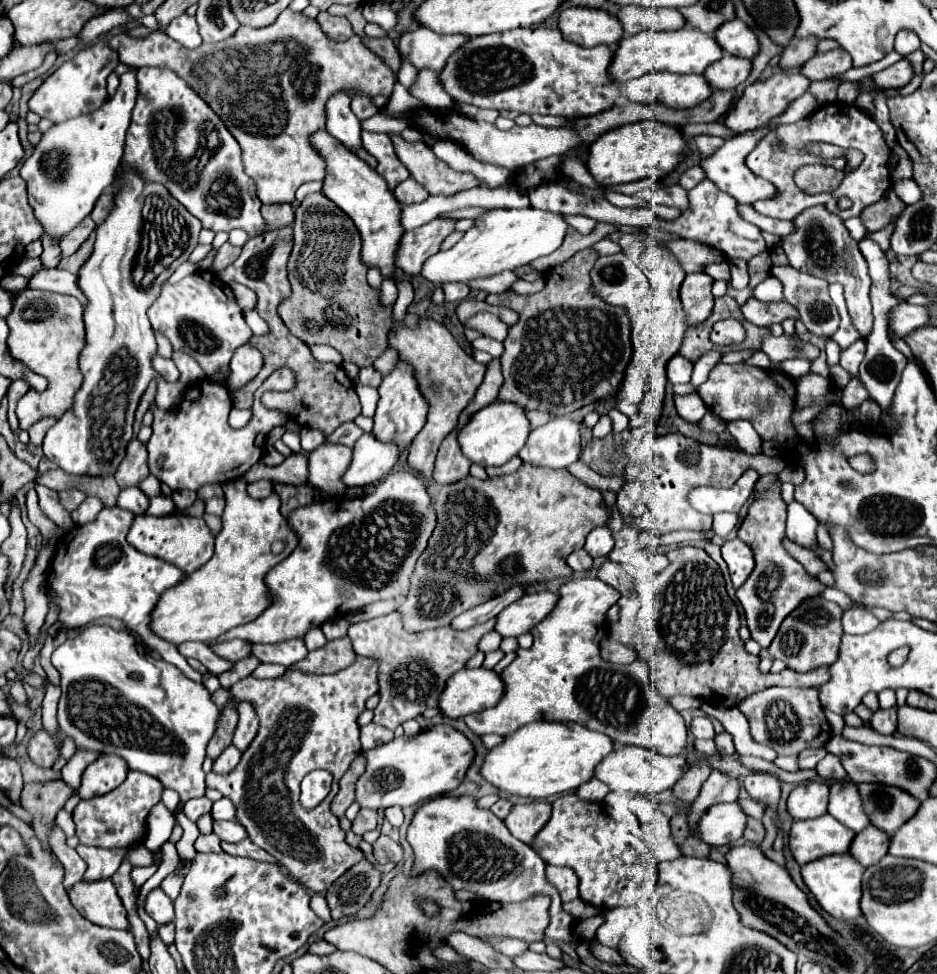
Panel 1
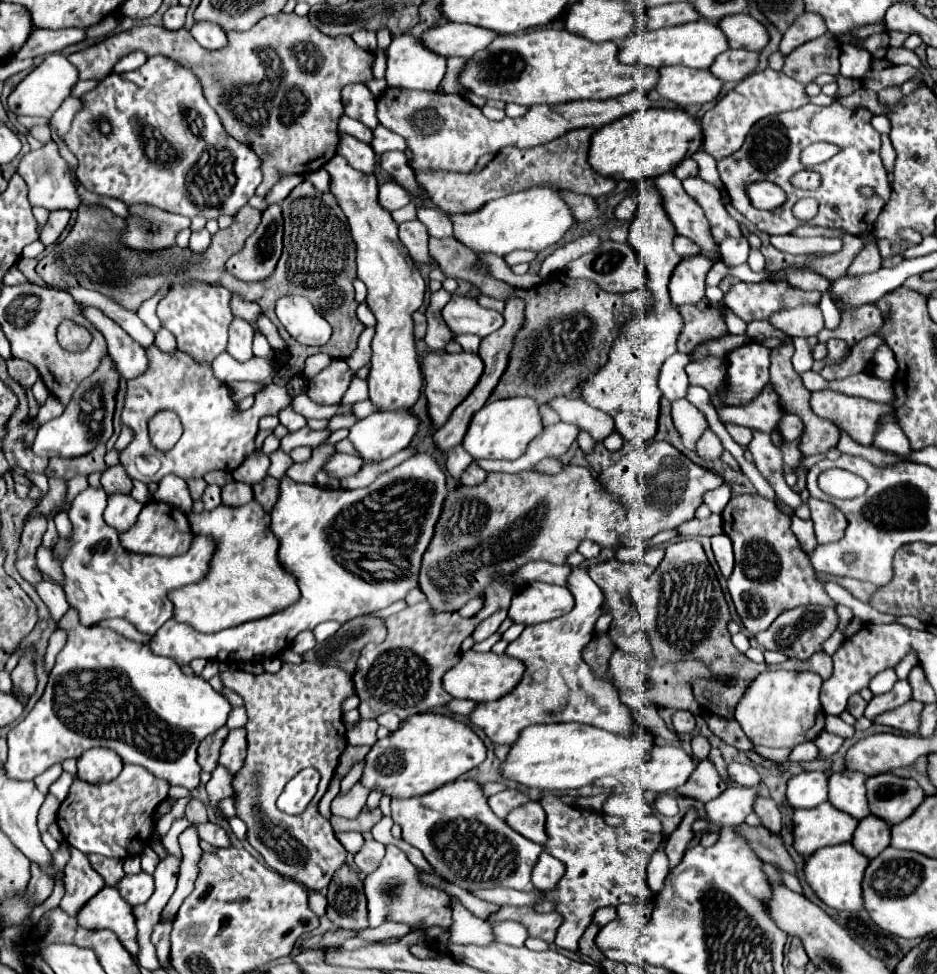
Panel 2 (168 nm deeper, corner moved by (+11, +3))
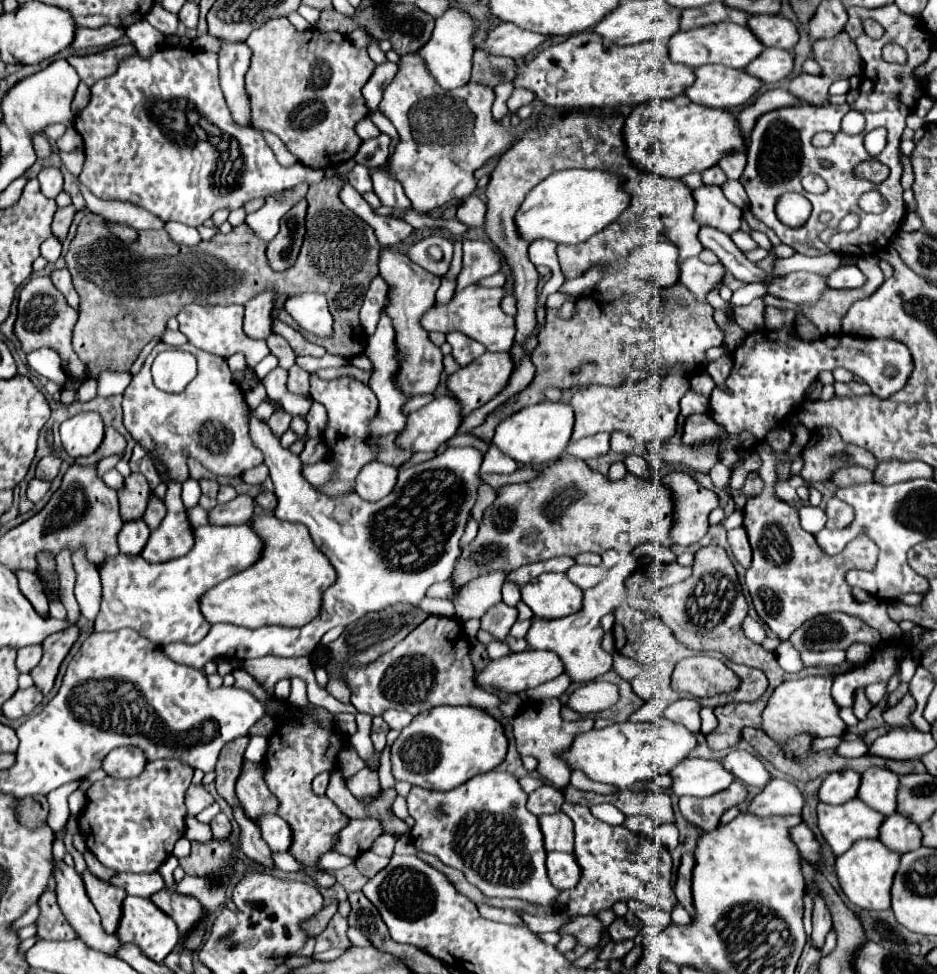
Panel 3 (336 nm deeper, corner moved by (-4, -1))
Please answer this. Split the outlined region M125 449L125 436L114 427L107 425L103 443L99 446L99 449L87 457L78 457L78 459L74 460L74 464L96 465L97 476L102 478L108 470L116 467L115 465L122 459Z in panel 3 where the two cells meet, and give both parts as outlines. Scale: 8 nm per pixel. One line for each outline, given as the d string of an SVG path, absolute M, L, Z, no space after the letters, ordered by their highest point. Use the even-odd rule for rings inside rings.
M107 425L103 443L101 446L99 446L99 449L87 457L78 457L78 459L74 460L74 464L84 466L96 465L99 464L99 461L101 461L103 458L107 458L112 455L123 454L125 449L125 436L118 432L114 427Z
M118 454L101 459L99 464L96 464L98 478L102 478L108 470L115 468L115 465L117 465L117 462L119 462L122 457L123 454Z

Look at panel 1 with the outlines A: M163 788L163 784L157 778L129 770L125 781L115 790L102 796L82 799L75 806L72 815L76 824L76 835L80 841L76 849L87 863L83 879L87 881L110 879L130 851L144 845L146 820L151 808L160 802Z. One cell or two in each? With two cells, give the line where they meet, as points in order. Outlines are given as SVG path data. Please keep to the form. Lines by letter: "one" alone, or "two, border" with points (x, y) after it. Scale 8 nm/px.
A: two, border (144, 833), (139, 840), (120, 847), (108, 848), (80, 843)

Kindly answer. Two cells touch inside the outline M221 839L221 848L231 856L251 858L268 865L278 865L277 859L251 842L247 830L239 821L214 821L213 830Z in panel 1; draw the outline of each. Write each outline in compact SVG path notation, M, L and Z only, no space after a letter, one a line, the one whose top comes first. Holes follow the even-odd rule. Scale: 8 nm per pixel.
M214 821L212 832L226 843L242 842L242 840L248 838L247 830L239 821Z
M245 838L242 842L226 843L221 841L222 850L231 854L231 856L251 858L257 862L263 862L268 865L278 865L277 859L273 858L267 851L251 842L250 838Z

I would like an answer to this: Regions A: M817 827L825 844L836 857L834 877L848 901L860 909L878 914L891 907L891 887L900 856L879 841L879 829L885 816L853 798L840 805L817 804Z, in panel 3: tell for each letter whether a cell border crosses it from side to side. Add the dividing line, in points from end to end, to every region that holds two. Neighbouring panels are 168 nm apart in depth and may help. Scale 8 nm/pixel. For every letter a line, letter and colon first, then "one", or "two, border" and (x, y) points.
A: two, border (877, 838), (865, 838), (855, 841), (836, 857)

